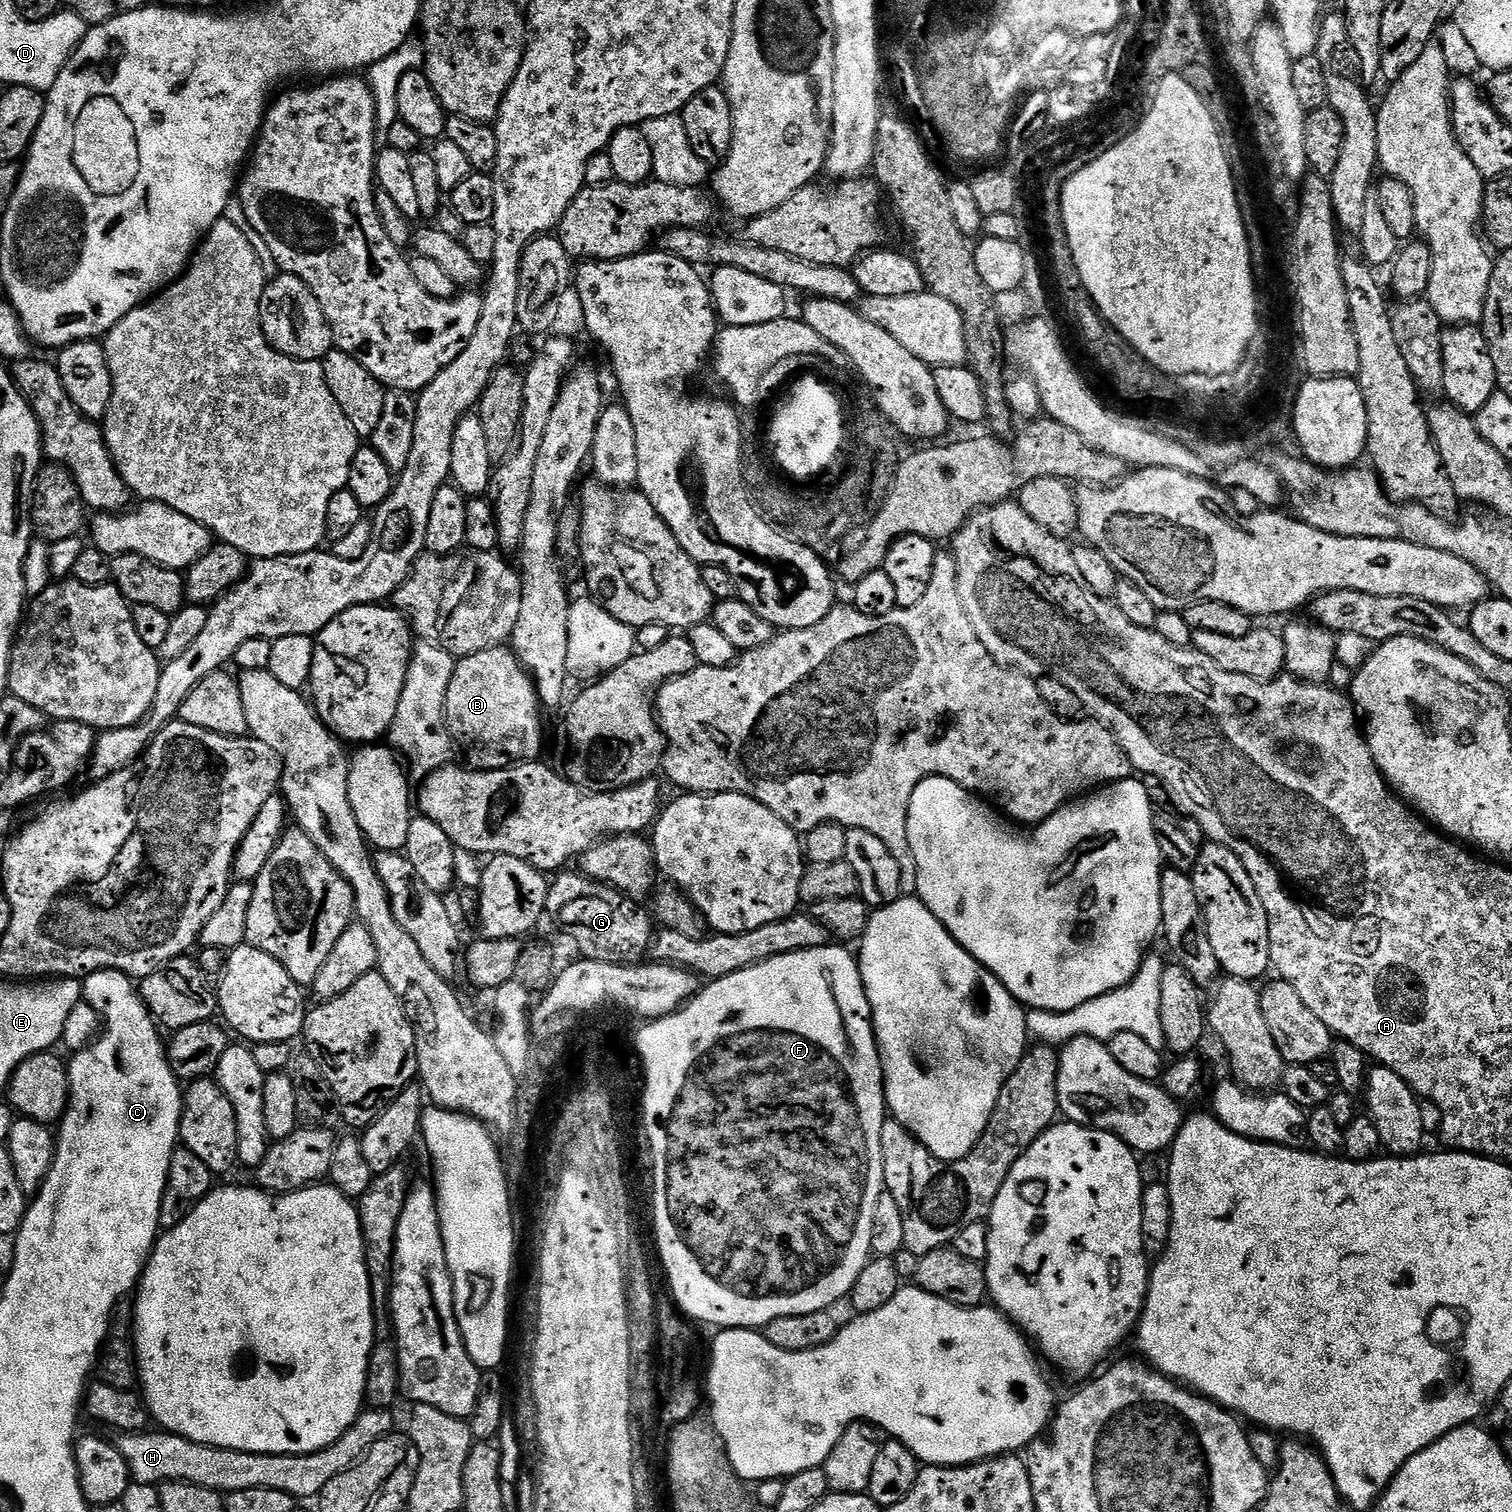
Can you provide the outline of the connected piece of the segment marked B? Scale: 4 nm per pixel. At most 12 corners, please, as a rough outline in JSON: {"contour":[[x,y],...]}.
{"contour":[[511,647],[461,656],[444,719],[467,767],[544,748],[536,681]]}

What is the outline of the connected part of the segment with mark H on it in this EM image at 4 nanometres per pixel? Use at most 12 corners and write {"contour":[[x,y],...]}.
{"contour":[[368,1408],[314,1454],[254,1454],[173,1432],[114,1443],[137,1484],[227,1494],[282,1490],[304,1502],[382,1438],[391,1411]]}

